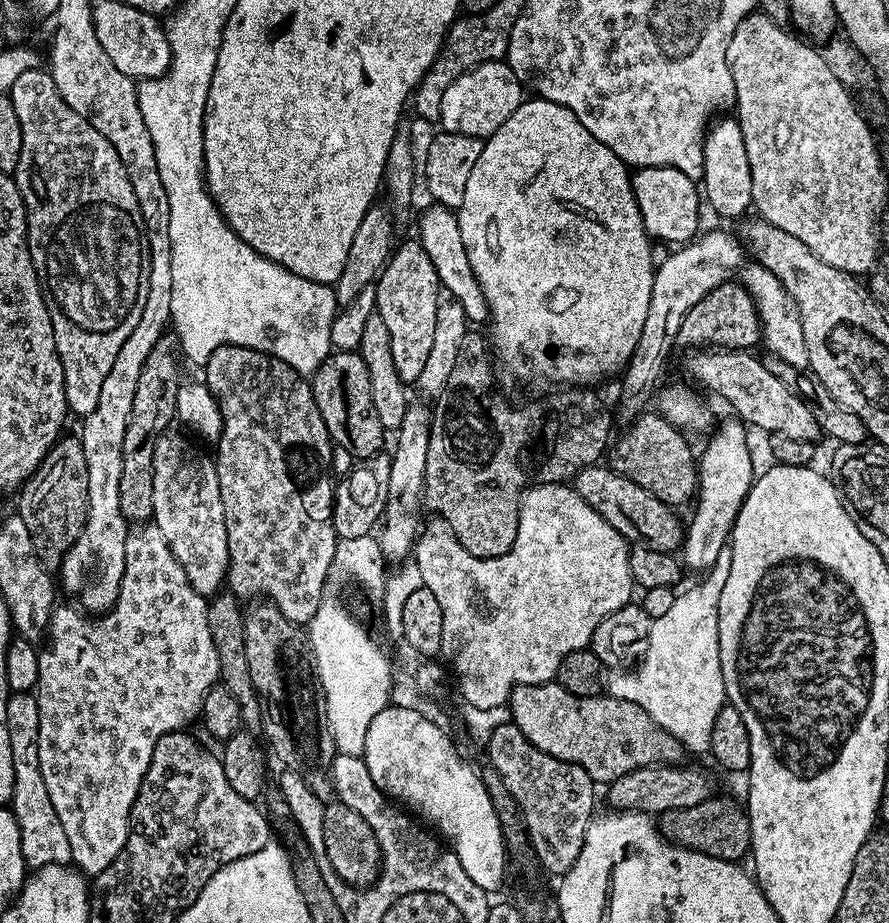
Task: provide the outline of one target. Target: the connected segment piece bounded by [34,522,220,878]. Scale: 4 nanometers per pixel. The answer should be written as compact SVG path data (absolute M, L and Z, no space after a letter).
M145 522L133 527L126 538L126 566L122 574L122 586L118 590L118 598L110 611L103 614L85 614L79 607L71 603L57 603L48 620L46 641L48 652L40 652L38 662L38 682L34 695L38 702L38 766L42 770L42 779L46 781L46 790L50 793L50 803L54 805L54 814L58 814L58 822L62 822L62 830L66 830L66 838L70 838L72 864L85 877L98 878L128 847L130 831L130 814L134 806L134 798L144 781L146 770L154 758L154 746L158 746L158 738L162 734L179 732L189 727L192 719L200 716L204 699L210 689L220 679L218 666L218 650L214 650L214 638L210 638L210 626L206 622L208 600L190 586L190 578L186 578L186 570L182 570L182 562L174 558L174 550L170 550L170 542L158 530L155 522Z

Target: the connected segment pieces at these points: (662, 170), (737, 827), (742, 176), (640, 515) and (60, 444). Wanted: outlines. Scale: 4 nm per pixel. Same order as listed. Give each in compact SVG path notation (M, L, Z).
M674 167L639 168L631 177L635 201L649 237L667 244L688 243L696 238L700 230L702 196L694 180Z
M713 794L698 802L698 806L686 806L682 810L666 810L659 813L658 824L664 839L671 840L680 848L701 852L710 858L740 862L751 853L752 835L748 809L743 803L728 796Z
M735 118L717 119L704 137L704 178L702 196L720 216L740 216L752 208L752 179L750 158L746 158L746 142L742 138L740 123Z
M599 463L583 468L576 475L574 487L586 506L598 510L598 514L602 514L602 518L606 518L606 522L610 522L610 526L614 526L614 530L618 530L618 534L622 534L625 540L637 540L650 550L671 553L675 553L683 545L686 528L682 520L680 524L679 518L672 513L675 511L654 498L650 490L642 490L638 482L630 482L630 478L618 474L611 466Z
M61 435L38 466L38 470L18 492L18 515L30 529L30 542L34 542L34 554L38 554L42 566L49 570L59 569L70 546L78 542L86 526L88 513L88 475L84 442L79 435L68 435Z

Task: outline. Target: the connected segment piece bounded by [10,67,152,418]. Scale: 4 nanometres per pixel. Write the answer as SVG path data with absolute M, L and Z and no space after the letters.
M43 67L26 70L26 74L14 82L10 95L22 126L22 150L14 175L28 215L30 258L54 326L68 410L73 417L83 418L94 414L98 397L102 395L102 382L106 382L106 374L110 374L110 366L114 366L122 342L130 338L146 307L152 269L148 228L138 206L138 194L134 194L133 177L126 170L118 150L114 150L82 114L70 110L70 106L62 102L51 71Z

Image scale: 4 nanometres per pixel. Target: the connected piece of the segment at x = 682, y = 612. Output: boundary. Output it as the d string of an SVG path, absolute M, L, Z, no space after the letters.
M732 552L718 556L718 562L708 569L706 575L689 592L680 592L670 611L652 622L648 644L644 648L642 659L627 670L612 670L606 676L607 695L622 702L634 702L642 706L662 730L678 738L689 753L704 752L711 749L710 734L714 728L714 718L718 710L726 706L724 683L722 682L722 658L718 658L718 598L722 598L722 586L726 586L726 574L730 574Z

